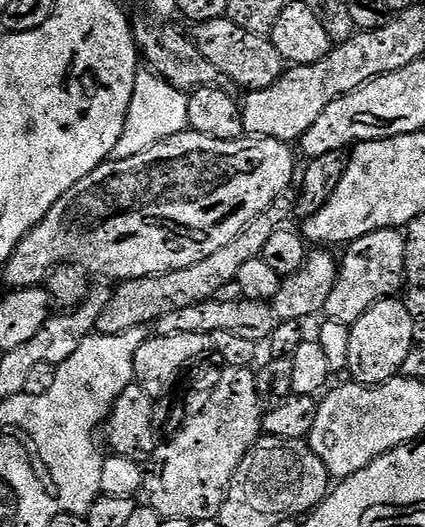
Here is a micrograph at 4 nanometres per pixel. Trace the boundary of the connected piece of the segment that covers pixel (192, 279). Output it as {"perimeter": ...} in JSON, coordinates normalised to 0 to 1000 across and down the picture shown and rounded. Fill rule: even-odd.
{"perimeter":[[[678,372],[647,376],[635,395],[626,395],[626,402],[616,402],[598,419],[579,425],[579,433],[569,433],[569,440],[560,440],[560,448],[551,448],[551,455],[541,455],[532,471],[494,478],[485,493],[466,493],[466,501],[447,501],[447,509],[402,512],[353,528],[308,528],[280,537],[259,562],[259,577],[249,577],[240,600],[231,600],[224,632],[285,634],[306,630],[306,622],[344,622],[365,615],[381,600],[400,600],[400,592],[421,592],[426,584],[447,584],[447,577],[475,577],[506,565],[522,539],[553,535],[562,512],[588,501],[588,493],[612,488],[616,471],[626,471],[645,440],[675,431],[685,423],[678,419],[689,419],[689,385],[689,378]]]}

